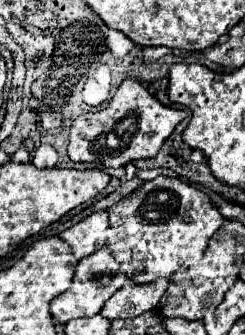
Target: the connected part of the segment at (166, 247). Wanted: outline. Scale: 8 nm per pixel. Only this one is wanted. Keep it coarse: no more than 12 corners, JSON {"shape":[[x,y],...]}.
{"shape":[[157,176],[111,206],[107,248],[135,284],[197,264],[223,216]]}

